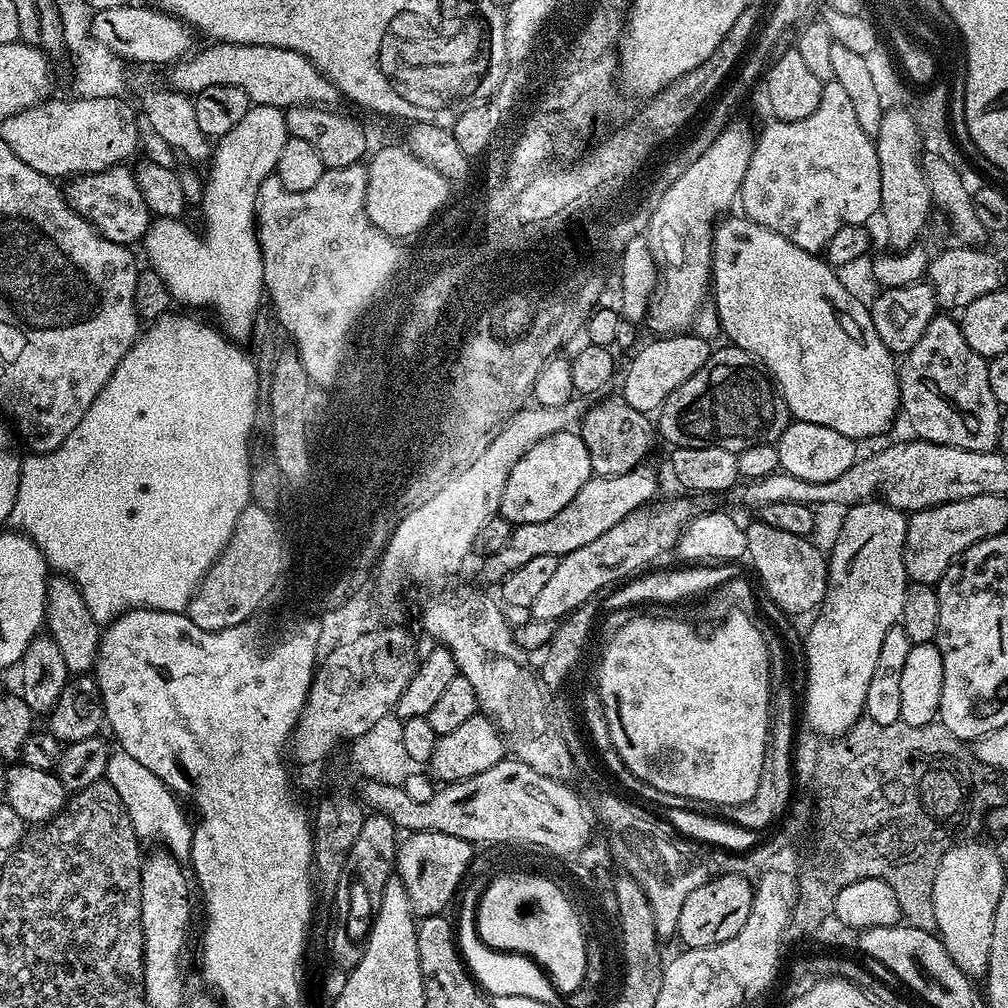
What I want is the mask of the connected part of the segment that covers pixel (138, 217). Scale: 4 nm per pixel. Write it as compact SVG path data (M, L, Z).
M128 166L108 168L105 172L95 172L91 176L79 176L66 188L68 205L84 220L90 221L100 234L110 242L125 246L136 246L136 243L147 237L149 228L154 223L154 216L142 196L137 173Z

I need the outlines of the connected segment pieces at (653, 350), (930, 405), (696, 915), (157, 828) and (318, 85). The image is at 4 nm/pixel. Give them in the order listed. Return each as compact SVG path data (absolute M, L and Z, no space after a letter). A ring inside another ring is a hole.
M673 334L659 337L646 345L633 360L624 380L622 398L645 414L652 414L664 405L669 395L693 375L706 368L714 354L709 342L693 334Z
M937 314L899 365L902 412L908 415L909 426L921 440L991 452L999 445L1002 405L990 390L988 360L970 350L959 323L948 316Z
M724 876L721 880L715 880L713 879L688 895L684 907L678 914L678 921L680 920L684 926L684 940L688 943L689 949L713 948L719 944L724 944L727 940L739 934L742 926L746 926L746 918L750 918L754 895L753 881L751 879L748 881L744 876Z
M117 749L111 753L106 772L107 783L111 783L115 797L123 803L130 814L132 825L136 835L141 841L160 842L171 855L179 860L187 859L191 855L191 846L195 829L188 824L185 814L182 812L181 803L175 793L169 791L162 781L152 774L142 762L135 761L130 754L123 749Z
M218 44L200 53L194 60L180 62L171 69L171 87L192 98L214 88L237 88L252 104L275 108L336 106L341 103L340 91L311 62L294 50L249 44ZM189 63L189 64L188 64ZM196 92L196 93L195 93Z

